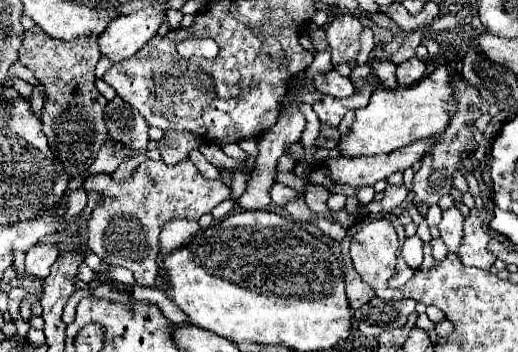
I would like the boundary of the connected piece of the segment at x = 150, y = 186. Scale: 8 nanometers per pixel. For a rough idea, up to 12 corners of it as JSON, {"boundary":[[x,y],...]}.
{"boundary":[[148,158],[124,182],[92,174],[100,196],[88,250],[158,276],[158,236],[172,218],[198,220],[230,198],[190,160]]}

